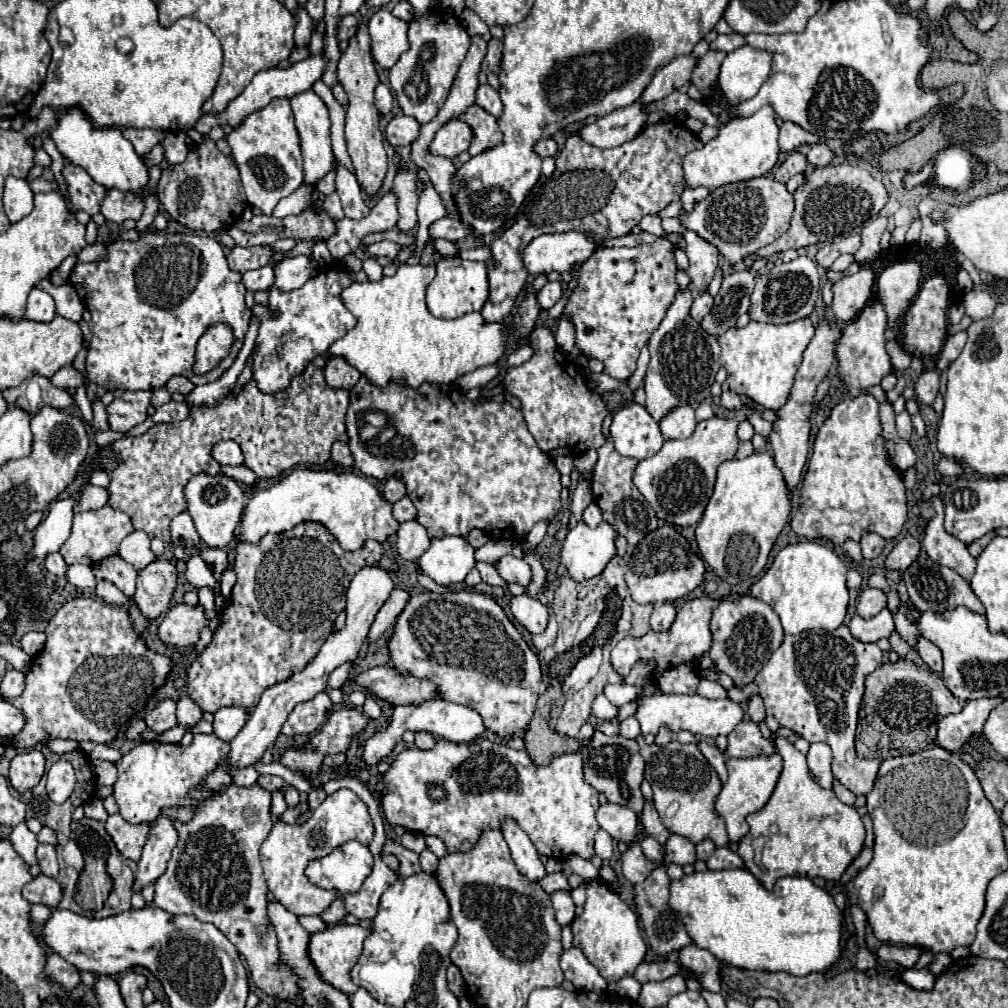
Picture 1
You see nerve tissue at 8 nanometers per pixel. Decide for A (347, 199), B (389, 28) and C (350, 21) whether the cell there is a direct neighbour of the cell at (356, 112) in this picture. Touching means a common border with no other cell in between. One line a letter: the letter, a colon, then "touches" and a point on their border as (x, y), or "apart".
A: touches (357, 181)
B: touches (371, 42)
C: touches (350, 37)

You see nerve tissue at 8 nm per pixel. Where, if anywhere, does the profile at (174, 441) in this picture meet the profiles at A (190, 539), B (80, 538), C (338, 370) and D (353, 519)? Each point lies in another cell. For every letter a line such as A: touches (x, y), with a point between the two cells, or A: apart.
A: touches (170, 522)
B: touches (124, 513)
C: touches (330, 386)
D: touches (303, 466)

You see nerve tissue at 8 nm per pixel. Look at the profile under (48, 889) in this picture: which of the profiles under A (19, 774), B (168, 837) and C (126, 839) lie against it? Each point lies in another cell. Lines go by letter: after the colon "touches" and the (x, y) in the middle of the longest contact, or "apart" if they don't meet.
A: apart
B: apart
C: apart

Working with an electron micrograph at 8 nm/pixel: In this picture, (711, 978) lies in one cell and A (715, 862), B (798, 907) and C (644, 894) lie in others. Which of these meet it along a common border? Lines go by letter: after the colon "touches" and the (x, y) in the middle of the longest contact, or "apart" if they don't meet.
A: apart
B: touches (707, 950)
C: touches (683, 947)

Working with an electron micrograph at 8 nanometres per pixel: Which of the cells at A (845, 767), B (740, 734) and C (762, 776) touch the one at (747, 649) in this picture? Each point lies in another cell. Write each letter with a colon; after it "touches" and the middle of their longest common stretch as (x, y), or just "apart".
A: touches (769, 657)
B: apart
C: apart

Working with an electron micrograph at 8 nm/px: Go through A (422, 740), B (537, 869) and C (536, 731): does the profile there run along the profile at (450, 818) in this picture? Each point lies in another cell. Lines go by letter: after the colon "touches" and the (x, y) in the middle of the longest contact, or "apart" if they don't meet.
A: touches (425, 749)
B: touches (522, 831)
C: touches (551, 761)

